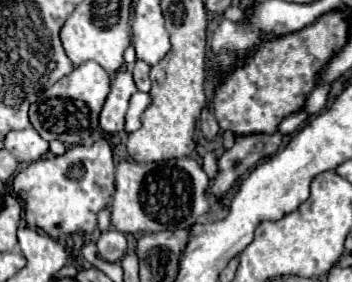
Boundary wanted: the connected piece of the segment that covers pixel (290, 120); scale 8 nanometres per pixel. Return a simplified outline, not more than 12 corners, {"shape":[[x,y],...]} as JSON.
{"shape":[[298,110],[286,116],[280,124],[282,134],[294,132],[308,114]]}

